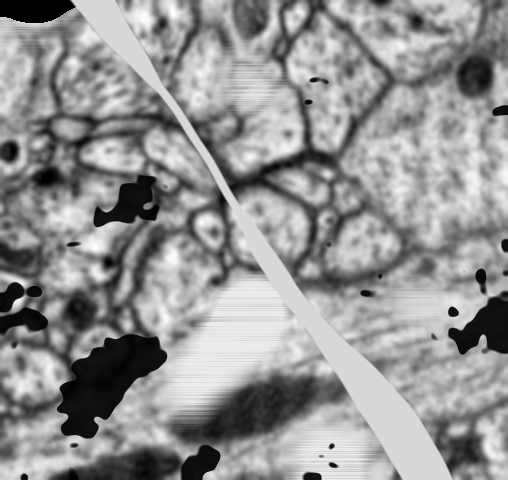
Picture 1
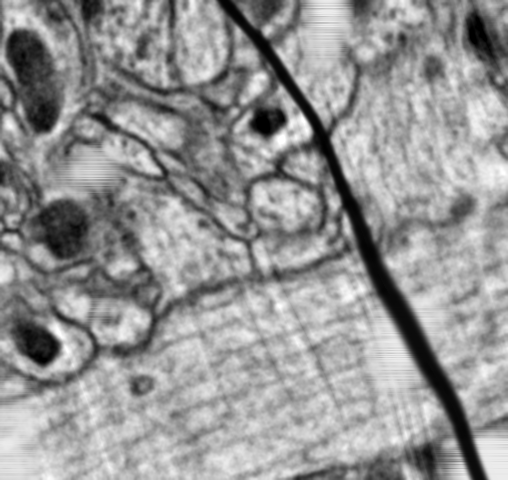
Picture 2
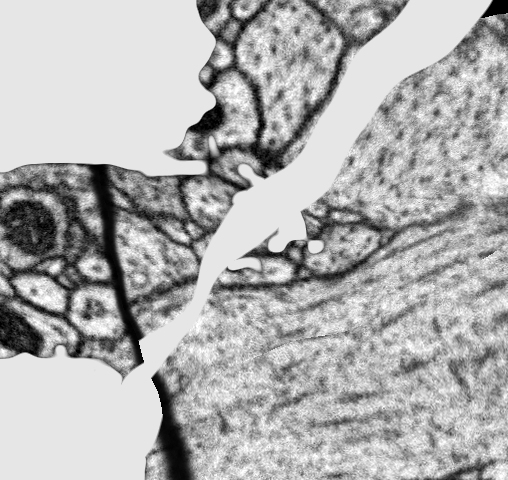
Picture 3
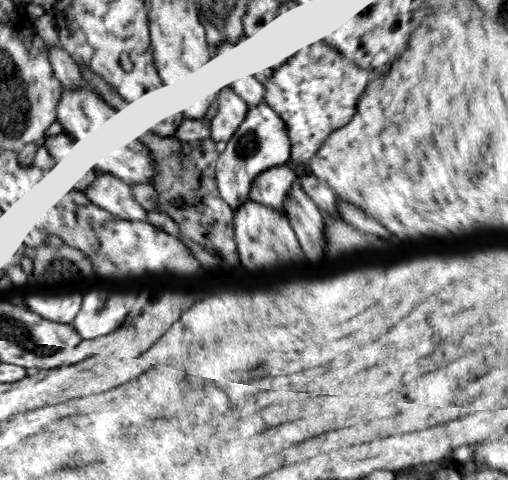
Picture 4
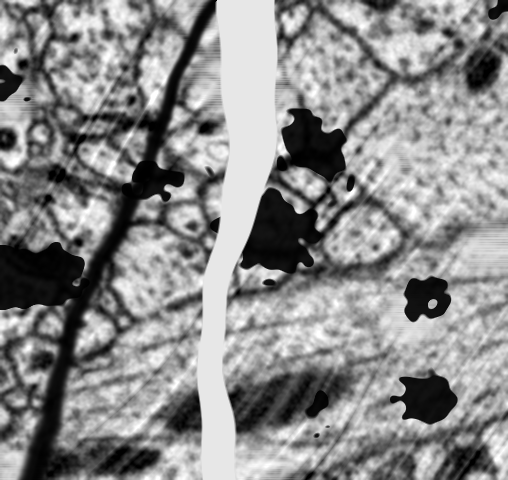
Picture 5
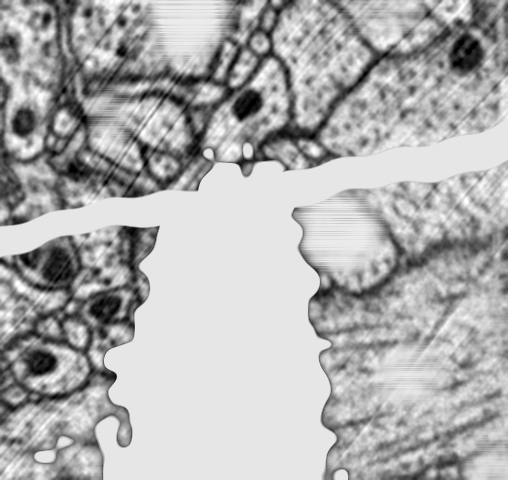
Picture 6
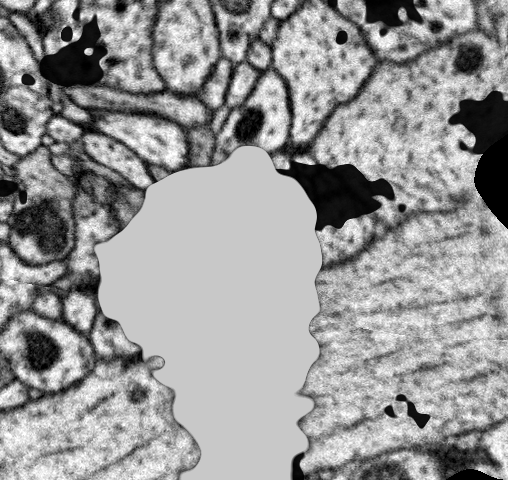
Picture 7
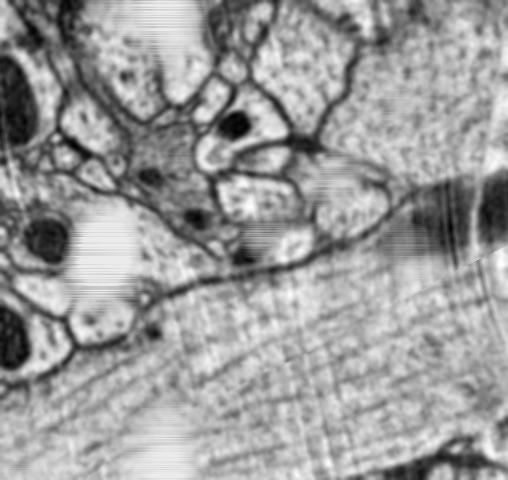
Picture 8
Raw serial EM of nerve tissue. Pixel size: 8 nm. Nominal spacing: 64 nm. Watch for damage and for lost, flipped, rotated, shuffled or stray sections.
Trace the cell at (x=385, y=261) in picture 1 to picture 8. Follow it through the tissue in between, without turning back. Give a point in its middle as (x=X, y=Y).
(x=347, y=208)

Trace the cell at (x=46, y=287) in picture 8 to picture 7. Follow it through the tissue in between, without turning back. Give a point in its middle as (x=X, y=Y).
(x=78, y=310)

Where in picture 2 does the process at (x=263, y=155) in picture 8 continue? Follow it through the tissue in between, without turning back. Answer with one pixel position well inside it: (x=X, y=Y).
(x=303, y=165)

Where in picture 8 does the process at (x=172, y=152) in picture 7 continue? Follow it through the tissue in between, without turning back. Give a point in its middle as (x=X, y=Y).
(x=85, y=122)

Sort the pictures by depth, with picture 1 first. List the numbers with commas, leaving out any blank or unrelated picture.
1, 5, 6, 7, 2, 3, 4, 8

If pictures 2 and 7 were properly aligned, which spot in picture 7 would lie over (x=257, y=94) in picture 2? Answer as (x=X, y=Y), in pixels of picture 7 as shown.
(x=242, y=88)

